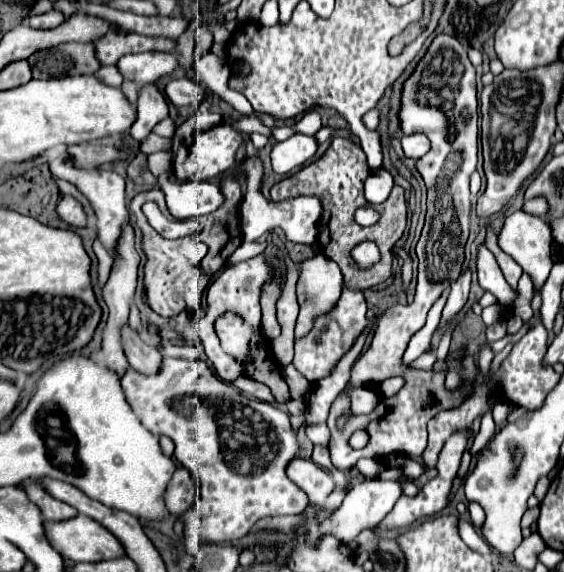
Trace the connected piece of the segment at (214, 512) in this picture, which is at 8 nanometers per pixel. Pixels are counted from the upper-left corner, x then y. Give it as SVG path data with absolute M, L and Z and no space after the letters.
M165 359L163 371L159 375L145 377L137 371L125 373L121 379L127 403L137 413L141 423L153 435L167 435L175 443L175 459L185 465L199 485L197 507L193 507L187 515L182 515L184 523L184 539L187 553L195 556L199 550L198 539L203 543L225 543L235 541L246 535L254 524L253 519L283 515L297 515L304 511L309 500L307 493L297 487L287 477L287 465L299 457L299 441L289 421L289 413L273 407L265 401L253 401L241 395L233 385L221 381L207 367L205 361L189 361L189 359Z

